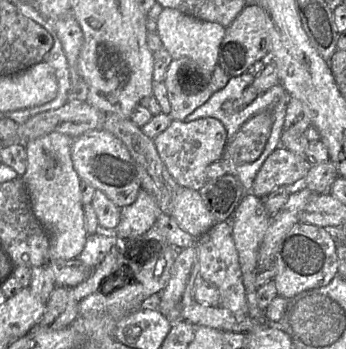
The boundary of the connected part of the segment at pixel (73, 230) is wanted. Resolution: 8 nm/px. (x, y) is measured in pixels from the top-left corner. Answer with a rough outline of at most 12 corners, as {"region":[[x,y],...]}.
{"region":[[73,137],[26,145],[21,180],[48,232],[48,260],[88,237]]}

